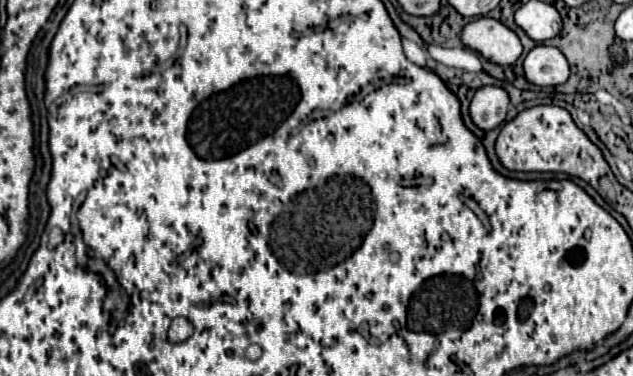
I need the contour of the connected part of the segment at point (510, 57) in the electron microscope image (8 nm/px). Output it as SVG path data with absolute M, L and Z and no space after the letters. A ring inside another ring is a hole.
M488 17L468 23L462 29L460 41L496 65L512 65L522 55L522 43L516 33Z

